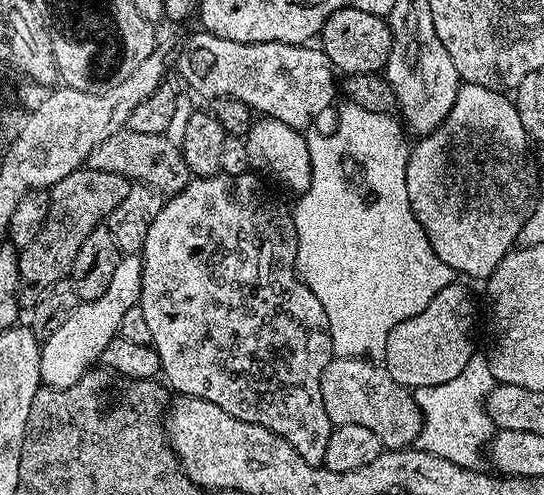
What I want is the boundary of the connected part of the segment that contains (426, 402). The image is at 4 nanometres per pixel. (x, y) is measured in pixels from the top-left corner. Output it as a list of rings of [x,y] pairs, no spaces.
[[[475,354],[465,373],[444,384],[413,389],[414,401],[422,414],[423,428],[415,440],[415,447],[422,452],[447,458],[465,468],[478,468],[480,456],[494,433],[490,416],[485,410],[485,400],[496,381],[485,355]]]

